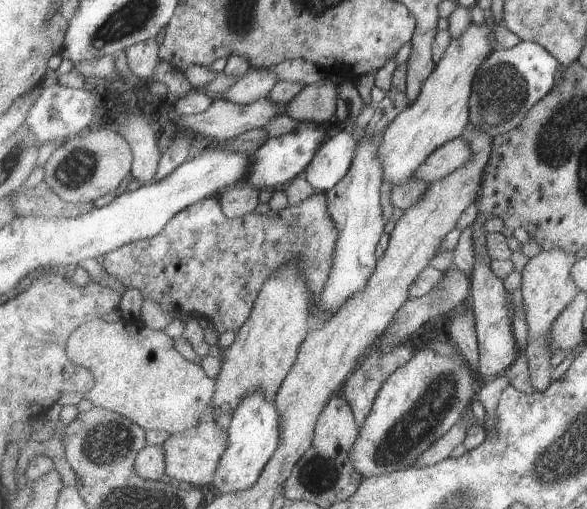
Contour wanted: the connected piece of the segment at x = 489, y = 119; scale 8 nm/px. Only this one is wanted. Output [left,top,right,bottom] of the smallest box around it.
[471,41,559,135]

